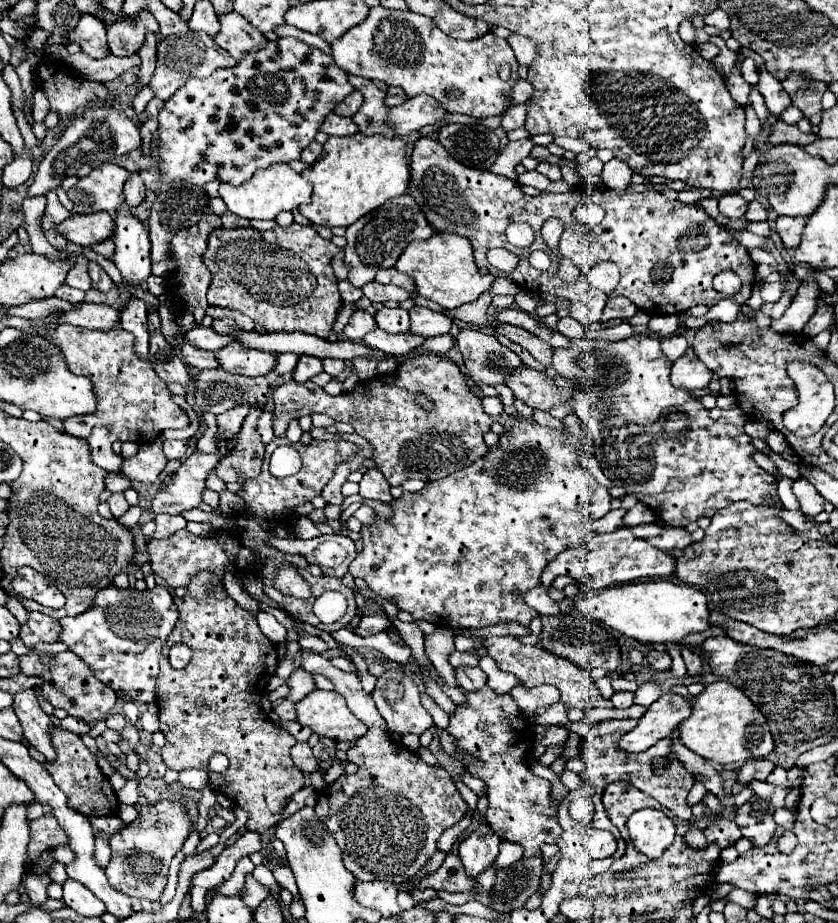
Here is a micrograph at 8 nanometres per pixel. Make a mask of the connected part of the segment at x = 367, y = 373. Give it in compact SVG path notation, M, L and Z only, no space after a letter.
M361 356L353 358L353 366L357 368L361 380L367 380L367 378L371 380L377 374L377 364L379 364L377 358L361 358Z

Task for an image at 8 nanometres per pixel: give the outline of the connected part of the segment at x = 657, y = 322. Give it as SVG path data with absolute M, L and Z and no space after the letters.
M663 314L663 316L653 316L651 322L649 322L649 328L659 334L659 336L671 336L677 332L677 316L669 316L669 314Z

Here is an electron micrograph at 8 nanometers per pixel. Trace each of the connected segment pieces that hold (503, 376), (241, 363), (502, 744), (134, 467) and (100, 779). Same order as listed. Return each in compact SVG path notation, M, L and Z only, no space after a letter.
M461 330L457 346L463 354L471 384L503 384L507 380L507 372L523 364L515 352L503 346L495 336L483 334L481 330Z
M235 342L219 348L215 358L219 360L219 368L225 372L243 376L265 376L275 366L275 354L255 352Z
M489 686L479 692L463 692L467 706L459 706L451 714L447 732L455 738L455 746L461 754L469 754L483 764L465 766L465 772L481 778L487 786L487 822L491 830L509 842L517 842L525 848L525 856L541 854L541 844L555 844L561 836L557 822L557 804L551 800L551 784L529 770L529 744L533 744L533 726L513 702L511 694L497 696Z
M157 438L151 444L139 446L139 452L133 458L123 458L121 474L135 482L157 482L161 472L165 470L167 458L163 454L161 440Z
M53 728L51 738L55 742L53 748L57 752L57 758L51 764L51 770L47 770L47 772L53 776L55 784L67 794L67 806L73 808L75 812L81 812L87 818L117 814L119 812L117 794L111 788L111 784L105 778L105 774L99 770L97 756L73 732L67 732L67 730L61 730L61 728Z

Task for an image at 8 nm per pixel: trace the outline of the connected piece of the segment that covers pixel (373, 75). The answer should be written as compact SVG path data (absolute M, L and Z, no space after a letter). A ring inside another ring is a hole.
M375 6L373 12L369 12L367 20L347 30L331 48L333 48L335 64L349 74L357 74L369 80L383 80L387 86L401 86L409 98L419 94L433 96L447 112L459 112L473 118L487 118L487 116L501 114L505 96L511 94L511 86L519 80L517 76L519 64L505 38L497 38L491 32L487 32L485 36L471 42L455 40L443 34L433 24L431 18L415 14L411 10L387 10L383 6ZM449 88L461 90L461 96L447 98Z

